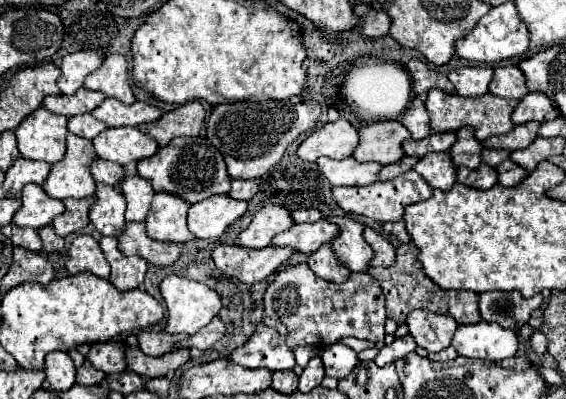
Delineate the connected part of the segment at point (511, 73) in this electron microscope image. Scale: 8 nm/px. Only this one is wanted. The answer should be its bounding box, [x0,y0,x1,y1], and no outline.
[489,66,529,100]

